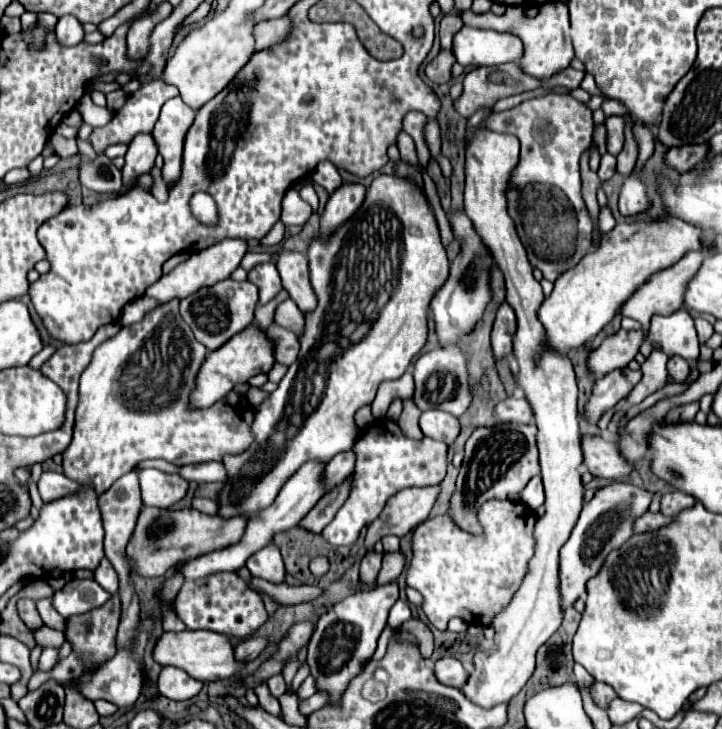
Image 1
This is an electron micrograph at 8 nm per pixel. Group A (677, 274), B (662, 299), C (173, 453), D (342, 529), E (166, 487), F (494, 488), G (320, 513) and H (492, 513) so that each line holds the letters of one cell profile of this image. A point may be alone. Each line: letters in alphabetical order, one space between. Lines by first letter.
A B
C
D
E
F
G
H

